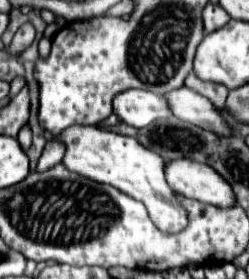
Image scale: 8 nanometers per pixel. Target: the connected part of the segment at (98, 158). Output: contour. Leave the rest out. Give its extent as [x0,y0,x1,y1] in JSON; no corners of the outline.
[57,125,187,233]

